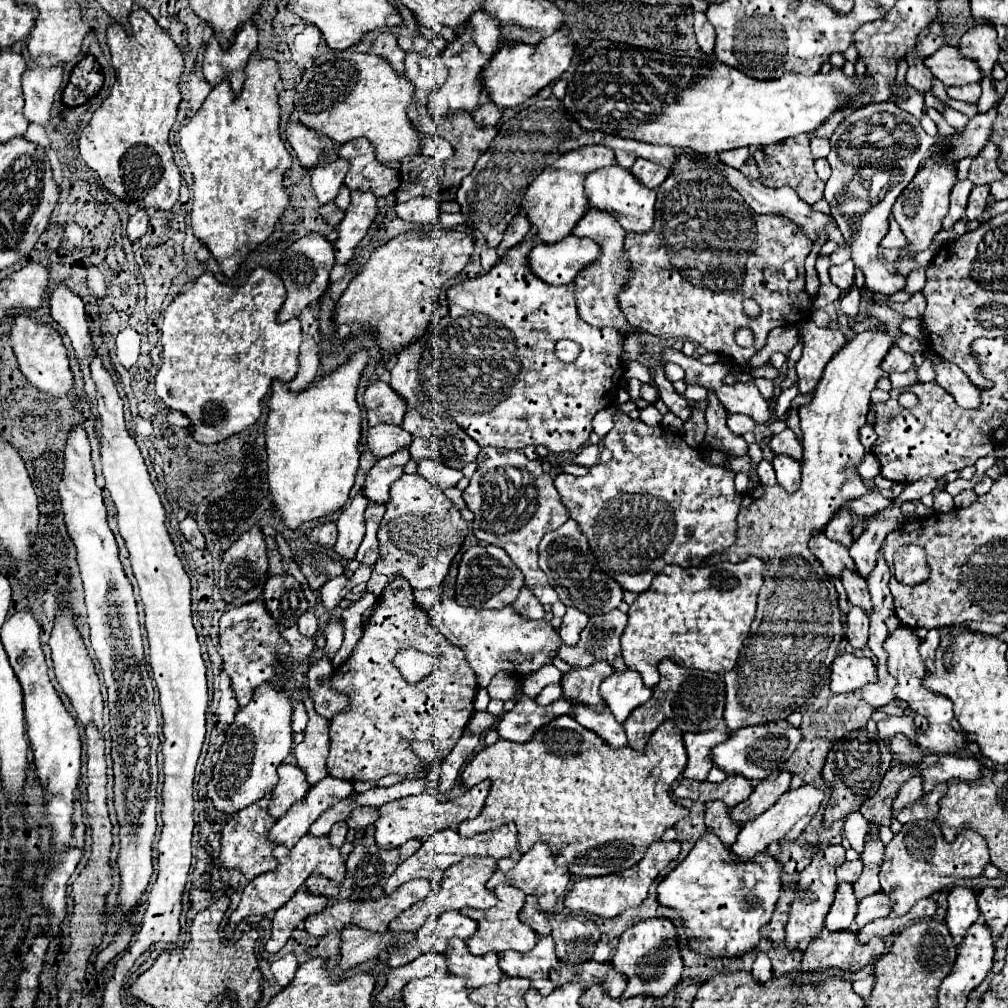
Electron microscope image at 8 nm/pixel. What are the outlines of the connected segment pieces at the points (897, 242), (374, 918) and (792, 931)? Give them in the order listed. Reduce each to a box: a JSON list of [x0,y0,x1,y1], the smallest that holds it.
[[880,218,908,248],[304,878,430,936],[786,846,844,950]]

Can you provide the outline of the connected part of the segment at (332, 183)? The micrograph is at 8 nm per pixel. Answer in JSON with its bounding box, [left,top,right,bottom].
[310,154,350,204]

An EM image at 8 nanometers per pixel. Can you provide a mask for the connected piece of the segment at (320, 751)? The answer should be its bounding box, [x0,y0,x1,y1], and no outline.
[294,696,330,784]

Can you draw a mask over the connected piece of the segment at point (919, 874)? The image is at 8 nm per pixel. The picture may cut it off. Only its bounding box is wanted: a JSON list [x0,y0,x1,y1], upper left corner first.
[880,820,990,916]

